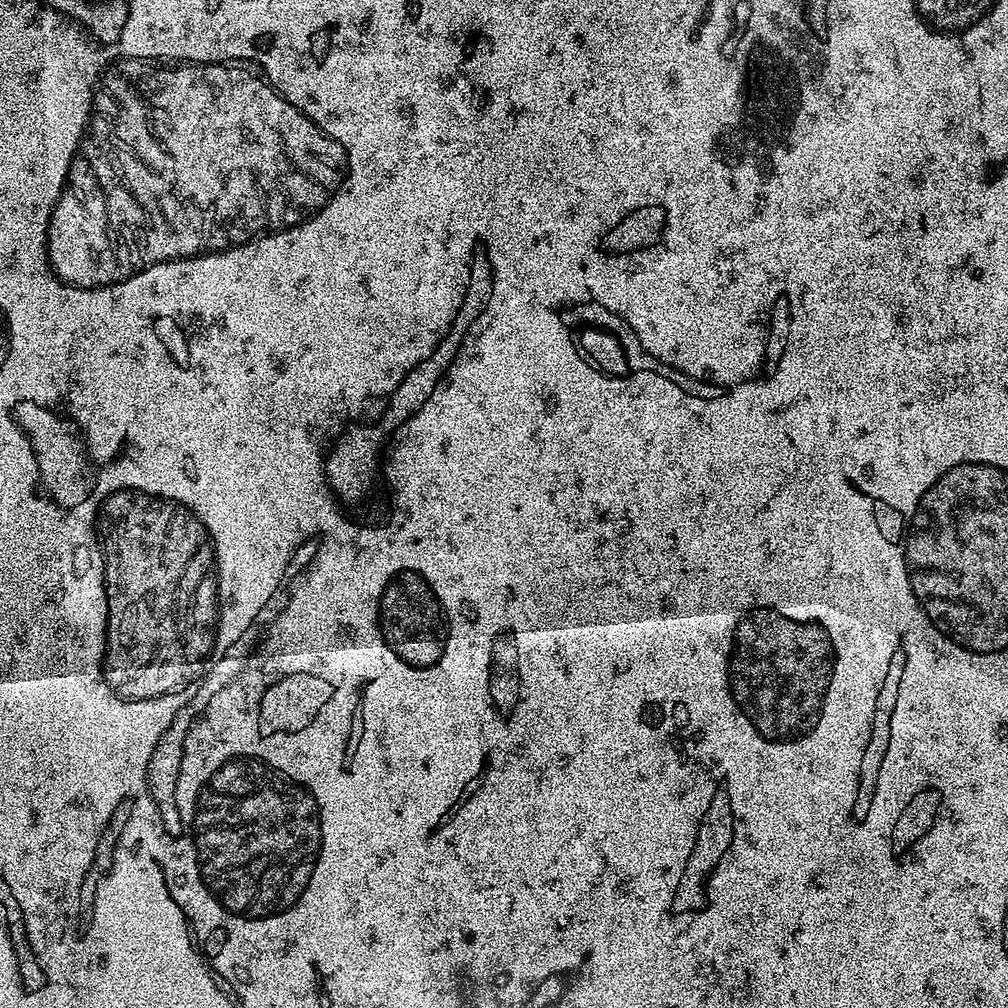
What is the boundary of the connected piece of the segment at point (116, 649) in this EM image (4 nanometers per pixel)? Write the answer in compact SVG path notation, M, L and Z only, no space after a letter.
M120 484L120 488L108 488L100 500L96 500L96 512L92 512L92 544L96 544L96 556L100 556L100 588L104 588L104 640L100 640L100 684L120 700L120 704L152 704L152 700L168 700L168 696L184 696L184 692L192 692L192 688L200 688L208 676L212 676L212 668L220 664L216 660L216 644L220 644L220 620L224 620L224 592L220 592L220 548L216 548L216 536L212 536L212 528L204 524L204 516L188 504L188 500L176 500L176 496L164 496L164 492L148 492L148 488L132 488L132 484Z

